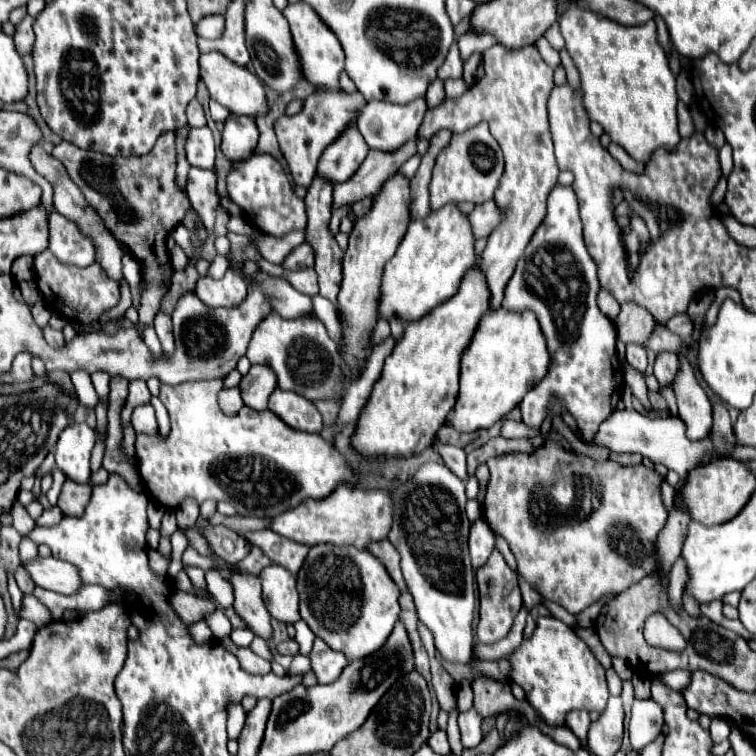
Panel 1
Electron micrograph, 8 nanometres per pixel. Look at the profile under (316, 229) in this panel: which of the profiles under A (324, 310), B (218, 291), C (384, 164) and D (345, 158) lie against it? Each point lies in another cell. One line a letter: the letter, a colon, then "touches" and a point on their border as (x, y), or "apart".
A: touches (328, 299)
B: apart
C: touches (331, 197)
D: touches (325, 177)

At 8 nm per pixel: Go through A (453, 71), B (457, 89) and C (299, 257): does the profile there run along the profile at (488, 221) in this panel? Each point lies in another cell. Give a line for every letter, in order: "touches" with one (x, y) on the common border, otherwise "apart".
A: apart
B: apart
C: apart

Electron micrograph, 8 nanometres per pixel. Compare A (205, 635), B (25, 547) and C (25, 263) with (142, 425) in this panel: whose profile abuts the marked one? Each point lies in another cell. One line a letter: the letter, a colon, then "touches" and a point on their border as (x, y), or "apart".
A: apart
B: apart
C: apart

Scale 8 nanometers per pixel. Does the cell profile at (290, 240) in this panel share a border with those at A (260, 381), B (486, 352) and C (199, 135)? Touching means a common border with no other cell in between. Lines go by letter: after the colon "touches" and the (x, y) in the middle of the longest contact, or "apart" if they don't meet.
A: apart
B: apart
C: apart

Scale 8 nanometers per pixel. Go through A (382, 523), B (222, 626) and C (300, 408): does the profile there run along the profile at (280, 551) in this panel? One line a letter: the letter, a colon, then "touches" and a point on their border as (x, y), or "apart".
A: touches (289, 538)
B: apart
C: apart

